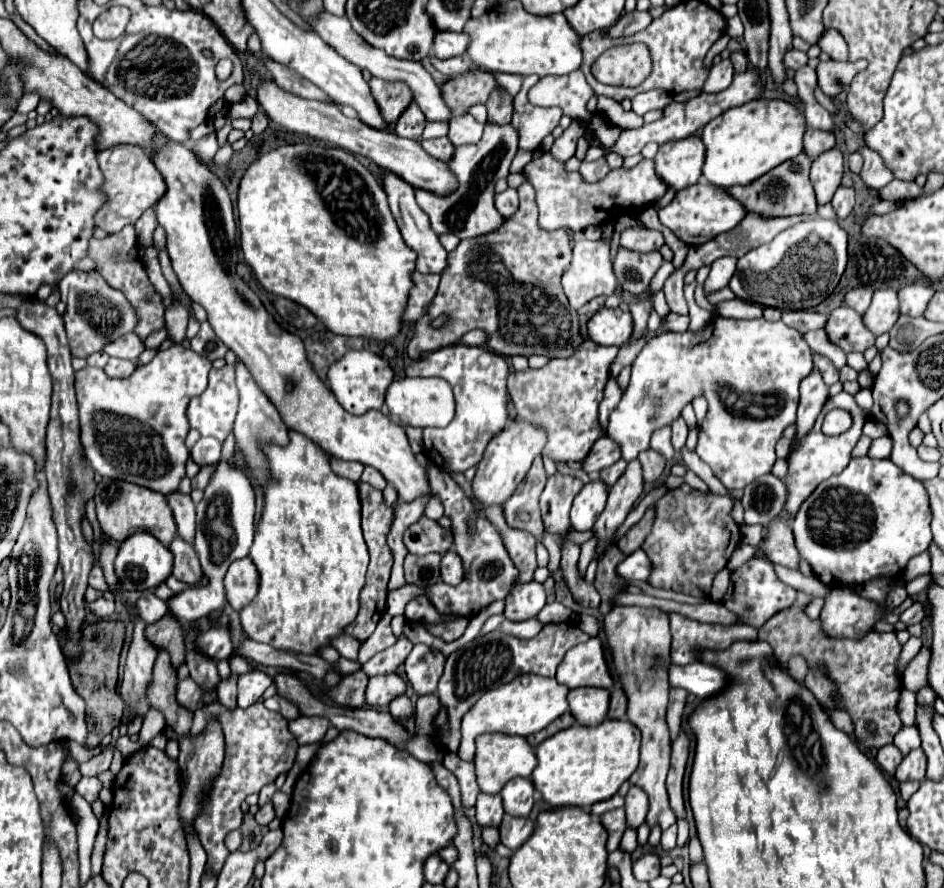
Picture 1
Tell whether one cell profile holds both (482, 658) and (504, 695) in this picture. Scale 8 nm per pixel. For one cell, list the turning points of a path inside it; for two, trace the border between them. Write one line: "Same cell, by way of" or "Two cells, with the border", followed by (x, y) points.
Two cells, with the border (457, 753), (461, 743), (463, 716), (484, 693), (494, 689), (494, 687), (511, 682), (511, 680), (521, 676), (521, 674), (555, 677)

